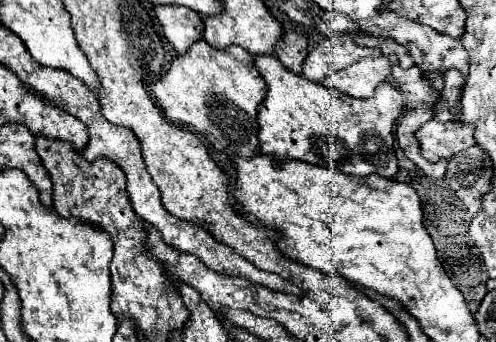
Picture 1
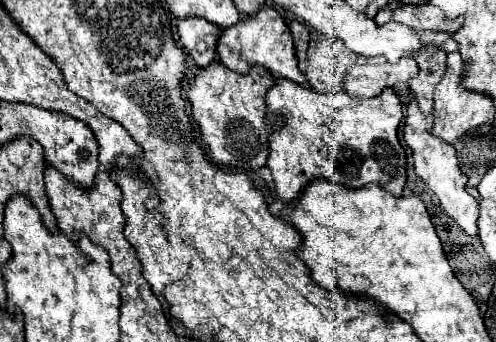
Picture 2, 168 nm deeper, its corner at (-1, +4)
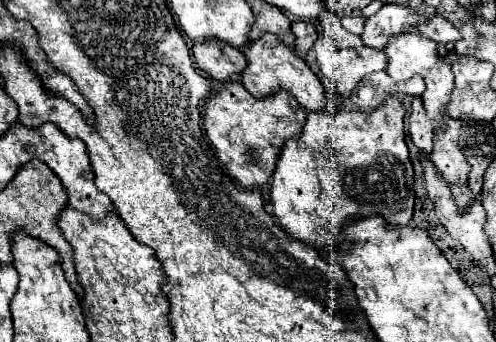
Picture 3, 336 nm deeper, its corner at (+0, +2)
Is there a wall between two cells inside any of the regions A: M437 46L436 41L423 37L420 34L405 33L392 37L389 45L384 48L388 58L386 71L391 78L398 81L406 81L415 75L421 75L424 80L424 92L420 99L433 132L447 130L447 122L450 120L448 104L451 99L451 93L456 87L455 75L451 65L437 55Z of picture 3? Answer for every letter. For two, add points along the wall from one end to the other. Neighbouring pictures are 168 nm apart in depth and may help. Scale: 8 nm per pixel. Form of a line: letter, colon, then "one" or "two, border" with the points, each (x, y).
A: one

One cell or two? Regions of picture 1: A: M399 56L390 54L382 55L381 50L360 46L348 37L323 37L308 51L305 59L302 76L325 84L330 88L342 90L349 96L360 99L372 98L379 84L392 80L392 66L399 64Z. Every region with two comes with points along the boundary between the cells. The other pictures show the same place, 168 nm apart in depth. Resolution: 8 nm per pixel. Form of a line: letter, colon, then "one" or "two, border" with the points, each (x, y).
A: two, border (381, 55), (363, 57), (350, 63), (344, 68), (331, 73), (322, 83)

